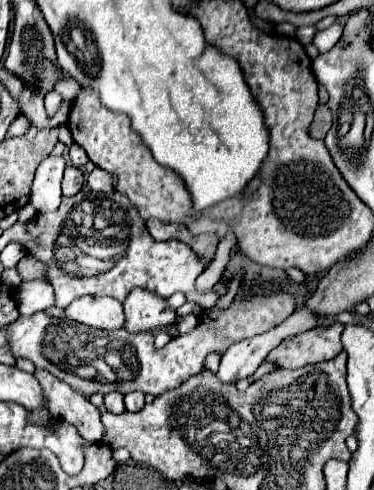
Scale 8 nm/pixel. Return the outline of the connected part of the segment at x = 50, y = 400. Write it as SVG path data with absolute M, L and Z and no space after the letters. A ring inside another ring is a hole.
M37 369L35 377L43 389L45 407L49 409L51 417L75 425L79 435L83 435L83 439L89 443L103 441L105 431L103 423L99 421L99 409L91 405L91 401L73 391L67 383L53 377L49 371Z

